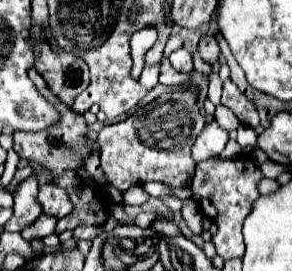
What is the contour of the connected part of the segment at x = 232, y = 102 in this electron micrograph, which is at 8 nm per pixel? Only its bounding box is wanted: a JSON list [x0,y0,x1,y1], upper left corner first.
[222,79,258,127]

